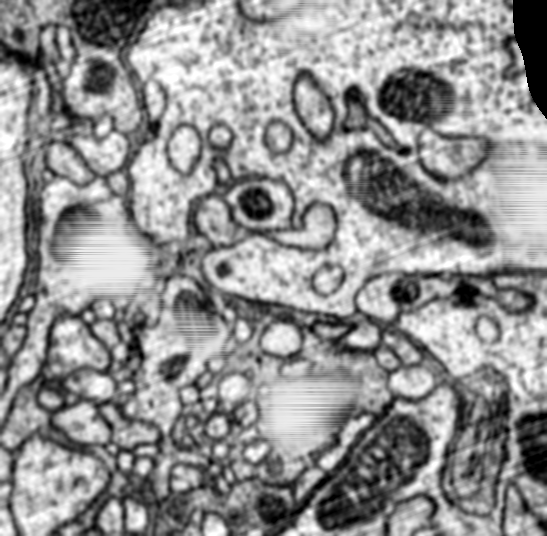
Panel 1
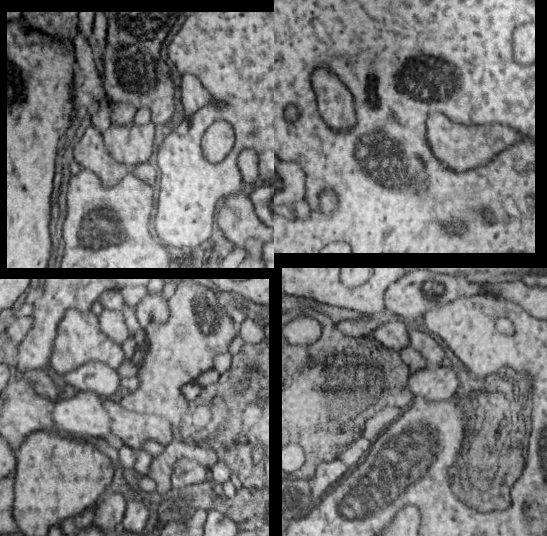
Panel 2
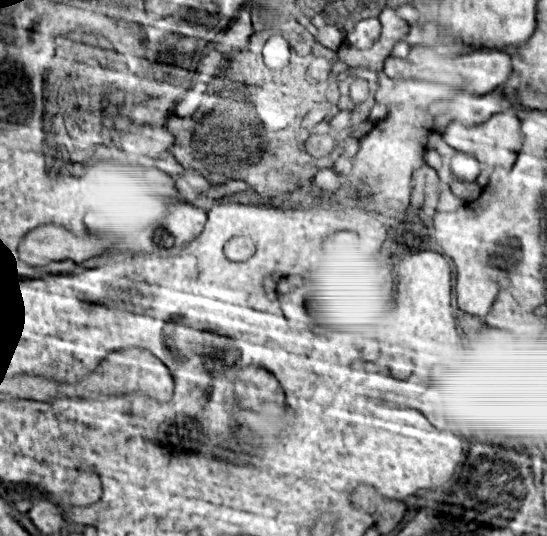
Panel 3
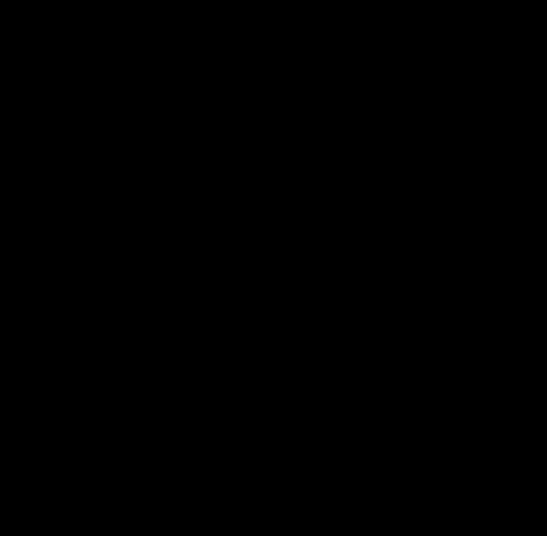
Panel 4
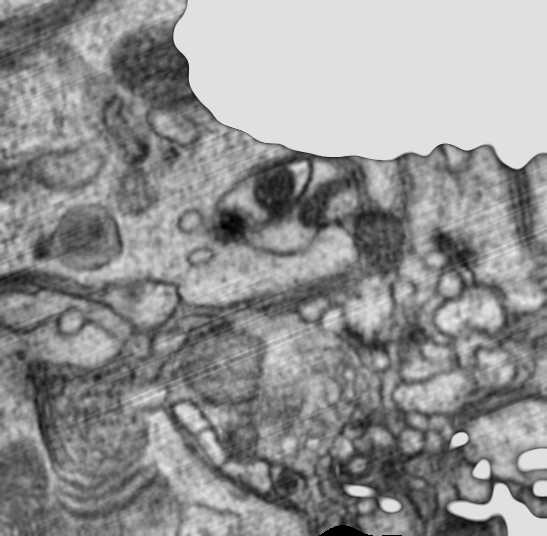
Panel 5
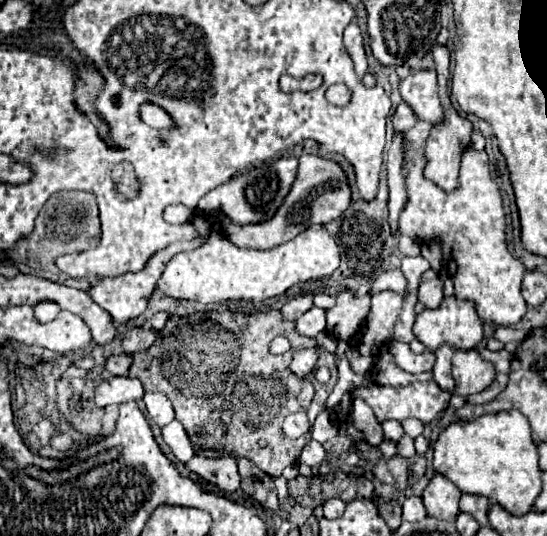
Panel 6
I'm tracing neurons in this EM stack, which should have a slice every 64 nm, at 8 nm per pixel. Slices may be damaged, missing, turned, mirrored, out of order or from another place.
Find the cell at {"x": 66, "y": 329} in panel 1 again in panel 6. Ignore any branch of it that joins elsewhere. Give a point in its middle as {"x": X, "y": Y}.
{"x": 455, "y": 322}

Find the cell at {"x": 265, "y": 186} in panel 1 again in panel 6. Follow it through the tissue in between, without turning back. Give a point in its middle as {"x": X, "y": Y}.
{"x": 256, "y": 197}

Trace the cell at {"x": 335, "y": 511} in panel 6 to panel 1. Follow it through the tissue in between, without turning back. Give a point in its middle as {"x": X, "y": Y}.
{"x": 214, "y": 530}

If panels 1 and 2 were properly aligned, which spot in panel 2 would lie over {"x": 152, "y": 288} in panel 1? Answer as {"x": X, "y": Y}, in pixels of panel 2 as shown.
{"x": 166, "y": 283}

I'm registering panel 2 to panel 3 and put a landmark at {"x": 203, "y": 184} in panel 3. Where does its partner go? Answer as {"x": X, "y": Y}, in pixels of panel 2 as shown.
{"x": 384, "y": 338}

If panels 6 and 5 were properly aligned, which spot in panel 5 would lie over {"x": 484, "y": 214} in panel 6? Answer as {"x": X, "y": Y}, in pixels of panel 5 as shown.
{"x": 500, "y": 203}

